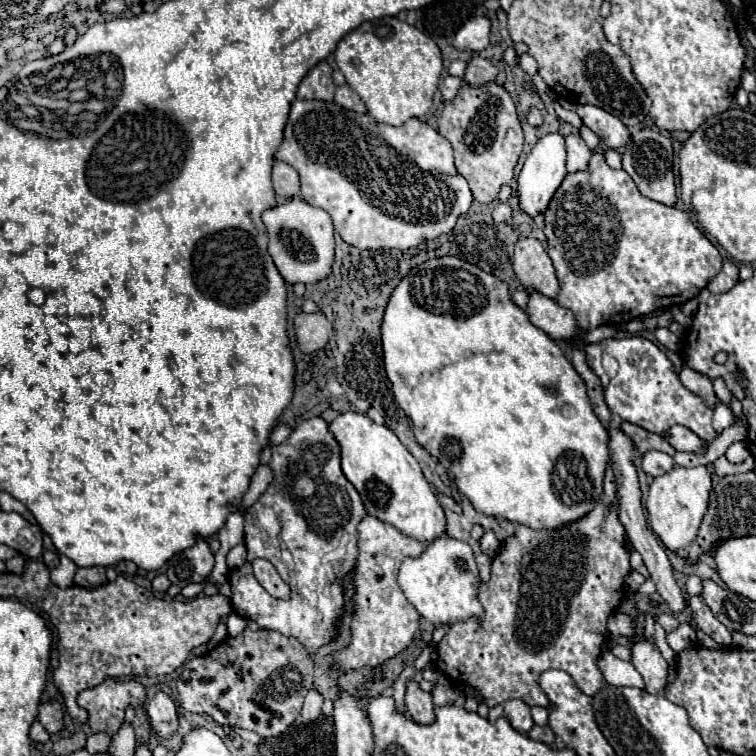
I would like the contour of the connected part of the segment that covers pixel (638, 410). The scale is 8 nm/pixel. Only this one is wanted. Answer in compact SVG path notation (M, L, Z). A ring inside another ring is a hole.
M639 336L621 338L621 340L607 338L599 344L587 346L585 352L587 352L587 364L603 382L605 402L607 402L609 410L613 414L617 414L619 418L633 422L659 436L663 436L673 424L687 426L705 442L711 442L717 436L711 426L713 410L707 408L699 396L691 394L679 382L679 376L675 374L671 360L647 338L639 338ZM603 354L609 354L619 364L617 374L613 378L603 368Z

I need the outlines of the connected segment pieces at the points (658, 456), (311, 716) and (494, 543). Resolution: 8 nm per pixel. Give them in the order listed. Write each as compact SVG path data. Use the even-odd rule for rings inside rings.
M649 450L643 454L643 472L649 474L649 476L659 476L659 474L665 474L673 468L673 458L665 452L659 452L659 450Z
M311 690L311 692L305 696L305 704L303 704L303 710L301 710L297 722L305 724L305 722L315 720L315 718L321 714L321 706L323 706L323 696L319 694L319 690Z
M487 530L487 532L483 534L483 538L481 538L479 544L481 544L483 554L487 554L489 558L495 558L497 552L499 552L499 548L501 548L501 542L497 540L497 536L495 536L493 530Z

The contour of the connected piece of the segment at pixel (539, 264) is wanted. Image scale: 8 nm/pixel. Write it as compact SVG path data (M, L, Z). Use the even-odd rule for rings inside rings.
M523 238L515 244L513 270L525 290L541 292L551 300L557 298L559 284L557 284L555 268L539 240Z

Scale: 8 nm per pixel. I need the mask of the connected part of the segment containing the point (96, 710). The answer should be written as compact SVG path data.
M105 678L101 684L77 694L77 704L89 712L89 726L93 732L105 732L111 738L123 724L127 706L141 706L147 690L137 680Z

